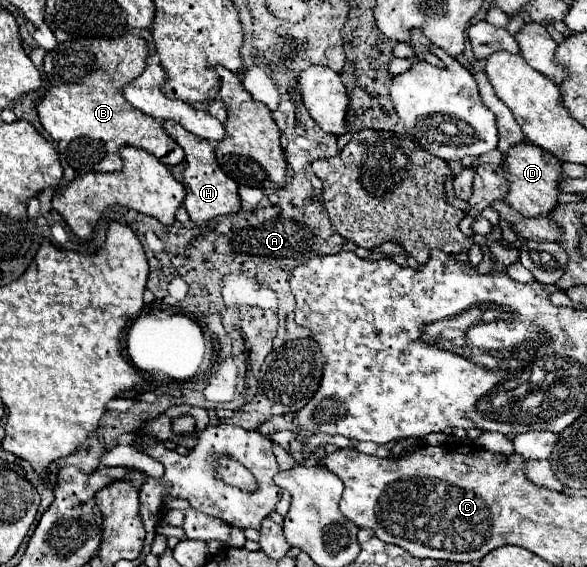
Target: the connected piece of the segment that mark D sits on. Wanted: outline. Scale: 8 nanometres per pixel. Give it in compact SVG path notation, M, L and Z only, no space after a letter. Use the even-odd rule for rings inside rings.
M524 141L524 143L510 147L508 153L504 153L502 169L504 169L506 181L508 181L508 193L504 195L506 205L516 209L524 217L548 215L554 209L556 199L560 197L560 191L556 185L558 185L558 179L564 177L562 169L560 169L560 161L554 155Z

